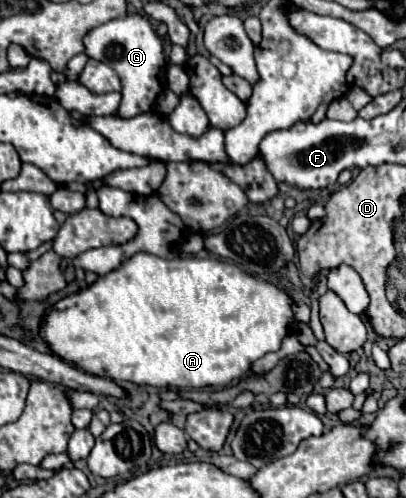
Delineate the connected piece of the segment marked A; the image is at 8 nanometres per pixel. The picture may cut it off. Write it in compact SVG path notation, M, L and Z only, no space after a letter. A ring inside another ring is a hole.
M138 253L122 263L118 271L102 275L78 295L52 305L44 317L40 335L56 355L98 377L176 389L220 387L246 375L250 365L266 353L280 349L290 329L294 331L296 319L292 305L294 299L288 293L232 263L210 257L162 259L150 253Z

